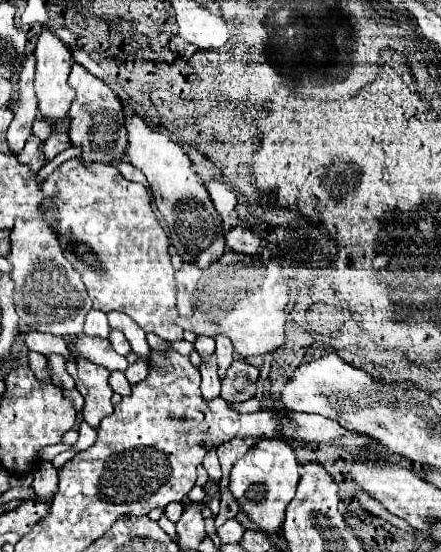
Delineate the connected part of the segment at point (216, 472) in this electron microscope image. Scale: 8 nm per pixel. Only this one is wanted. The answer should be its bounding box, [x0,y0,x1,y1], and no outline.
[202,448,222,482]

